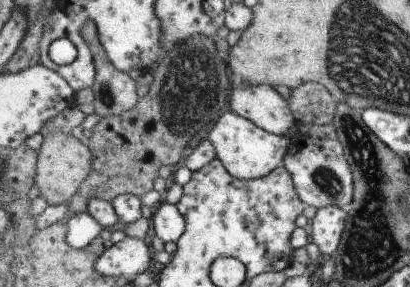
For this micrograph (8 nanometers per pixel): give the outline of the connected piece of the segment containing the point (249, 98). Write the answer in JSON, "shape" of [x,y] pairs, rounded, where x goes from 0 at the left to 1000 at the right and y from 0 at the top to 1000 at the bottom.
{"shape":[[[573,279],[563,380],[659,463],[707,470],[722,422],[700,355],[663,296],[605,296]]]}

